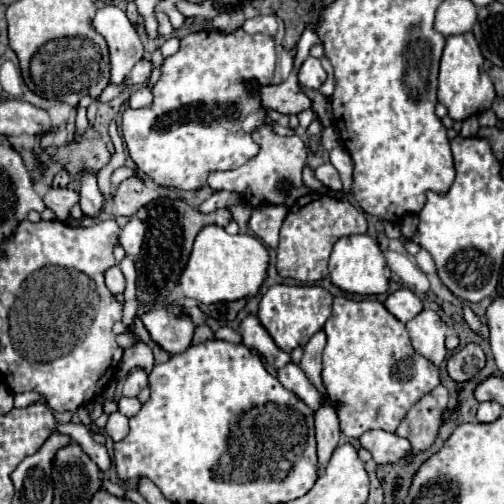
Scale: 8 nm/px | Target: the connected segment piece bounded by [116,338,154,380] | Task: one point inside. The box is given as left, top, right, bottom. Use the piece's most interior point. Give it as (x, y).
(138, 355)

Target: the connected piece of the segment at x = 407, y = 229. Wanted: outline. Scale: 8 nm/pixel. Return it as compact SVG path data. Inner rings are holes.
M408 214L408 218L402 218L400 228L402 228L402 236L404 238L412 238L416 228L418 228L418 216L416 214Z

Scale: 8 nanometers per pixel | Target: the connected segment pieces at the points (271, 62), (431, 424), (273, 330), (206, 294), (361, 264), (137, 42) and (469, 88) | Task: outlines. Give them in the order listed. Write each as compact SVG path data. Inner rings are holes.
M242 28L234 30L234 32L220 32L220 30L212 30L212 32L192 32L188 36L184 36L180 40L180 50L166 58L164 60L164 66L162 66L162 74L160 74L160 80L152 86L152 94L154 94L154 100L150 106L146 108L140 108L140 110L132 110L132 108L126 108L124 114L122 114L122 138L126 142L126 148L130 152L130 158L134 160L138 172L146 178L150 178L156 186L170 186L170 188L180 188L180 190L200 190L206 186L206 180L208 180L208 174L212 172L218 172L218 170L234 170L238 166L242 166L244 162L248 162L250 158L254 158L260 150L260 146L256 144L256 140L252 138L252 134L264 126L264 124L270 124L272 130L281 136L292 136L295 134L294 130L291 128L282 128L280 124L276 124L264 110L262 102L260 102L260 94L256 88L248 88L246 82L256 82L258 86L268 86L272 84L272 78L274 78L274 66L276 66L276 48L274 48L274 40L266 34L246 34ZM172 112L178 112L178 118L198 118L198 122L182 122L182 120L174 120L170 114Z
M440 384L428 392L396 428L396 434L412 444L414 452L428 450L438 438L442 426L442 412L448 408L448 390Z
M274 284L262 296L258 318L274 342L284 350L292 352L298 346L306 346L308 338L322 330L328 314L332 312L332 294L322 286L288 286L288 284Z
M210 224L200 230L194 240L188 266L180 274L180 288L186 298L192 298L200 304L216 304L228 300L240 300L254 296L268 272L268 250L266 246L248 234L230 236L222 226Z
M366 234L340 238L340 240L334 244L334 248L332 248L328 272L330 272L332 284L338 286L338 288L344 290L344 292L350 292L350 294L370 296L370 294L384 294L384 292L388 290L384 254L382 254L378 242L372 240L372 238L366 236Z
M104 6L96 12L94 30L104 36L110 50L110 84L122 84L128 70L142 58L142 40L132 28L124 10Z
M456 34L446 40L446 48L440 60L440 84L438 84L438 102L442 102L448 108L448 116L452 120L466 120L468 116L480 114L488 110L496 98L494 84L486 70L482 68L482 52L478 48L478 42L474 40L474 34Z

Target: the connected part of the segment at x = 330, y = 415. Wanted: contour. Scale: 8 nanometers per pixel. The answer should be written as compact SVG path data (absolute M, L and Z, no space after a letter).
M322 402L322 406L316 410L316 440L318 440L318 466L326 468L334 448L338 446L340 428L338 428L338 416L336 410Z

